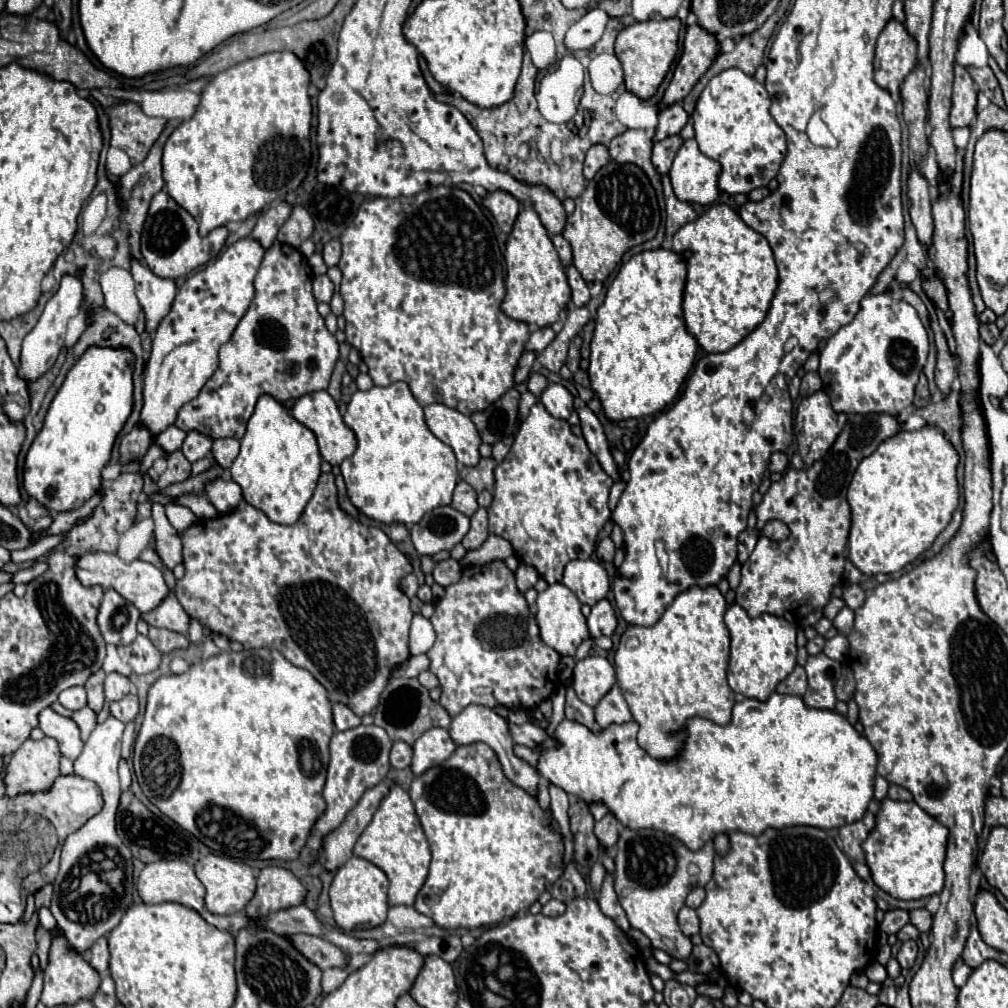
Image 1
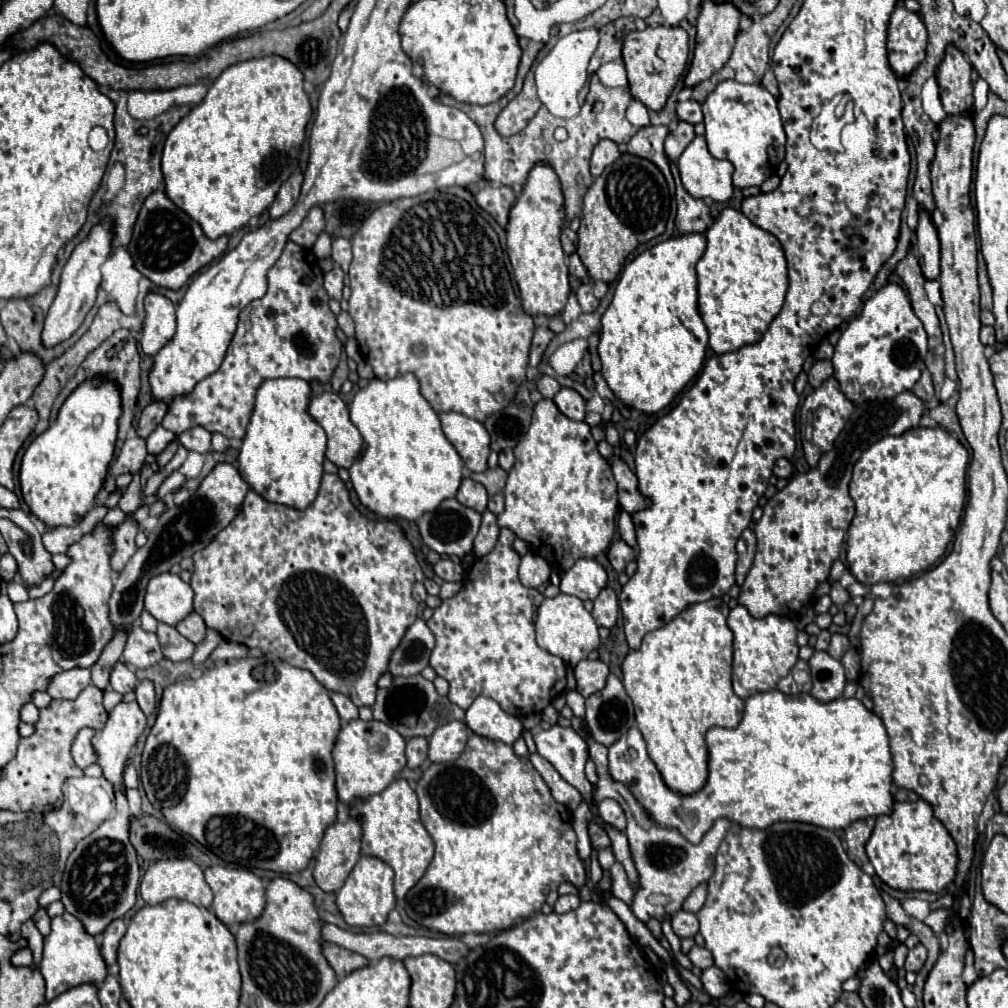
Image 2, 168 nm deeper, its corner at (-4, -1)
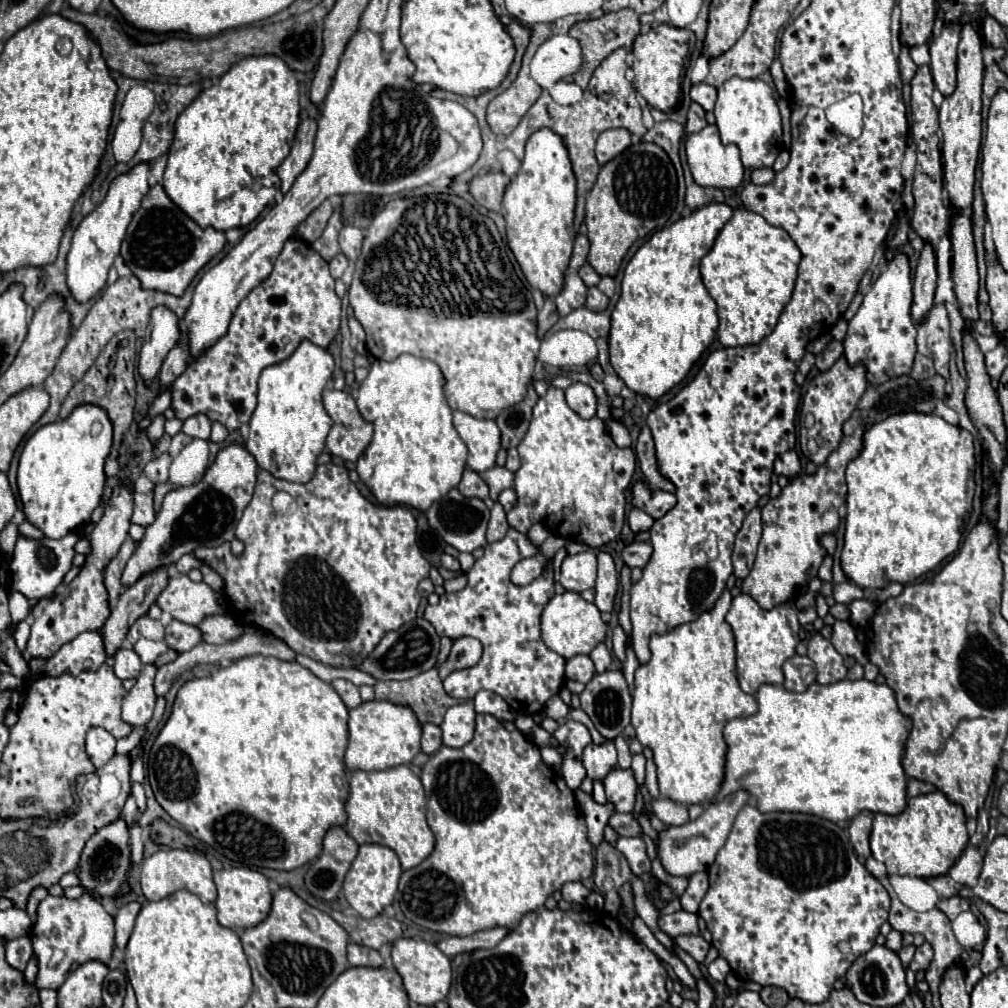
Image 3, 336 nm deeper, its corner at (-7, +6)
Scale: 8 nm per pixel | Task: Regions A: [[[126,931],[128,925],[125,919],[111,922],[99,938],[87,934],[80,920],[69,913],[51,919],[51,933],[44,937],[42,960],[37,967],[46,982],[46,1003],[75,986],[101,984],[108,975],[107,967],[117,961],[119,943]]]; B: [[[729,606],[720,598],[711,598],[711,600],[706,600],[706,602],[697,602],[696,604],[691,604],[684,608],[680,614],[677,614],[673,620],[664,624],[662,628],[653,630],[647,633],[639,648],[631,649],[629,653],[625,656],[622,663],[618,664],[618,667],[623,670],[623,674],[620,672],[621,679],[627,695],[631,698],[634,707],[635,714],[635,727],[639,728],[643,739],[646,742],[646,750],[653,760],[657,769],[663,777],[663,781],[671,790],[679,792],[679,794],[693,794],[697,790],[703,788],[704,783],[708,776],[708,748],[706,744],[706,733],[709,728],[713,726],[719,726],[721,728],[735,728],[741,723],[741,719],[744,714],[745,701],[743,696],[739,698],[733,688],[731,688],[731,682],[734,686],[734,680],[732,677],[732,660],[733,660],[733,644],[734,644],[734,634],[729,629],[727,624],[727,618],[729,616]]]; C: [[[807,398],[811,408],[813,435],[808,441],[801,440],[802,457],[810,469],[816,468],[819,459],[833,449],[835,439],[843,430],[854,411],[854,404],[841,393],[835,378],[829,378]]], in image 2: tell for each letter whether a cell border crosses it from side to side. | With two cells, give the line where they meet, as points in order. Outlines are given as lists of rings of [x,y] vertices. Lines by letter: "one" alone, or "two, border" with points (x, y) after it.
A: two, border (98, 938), (102, 960), (107, 966)
B: one
C: one

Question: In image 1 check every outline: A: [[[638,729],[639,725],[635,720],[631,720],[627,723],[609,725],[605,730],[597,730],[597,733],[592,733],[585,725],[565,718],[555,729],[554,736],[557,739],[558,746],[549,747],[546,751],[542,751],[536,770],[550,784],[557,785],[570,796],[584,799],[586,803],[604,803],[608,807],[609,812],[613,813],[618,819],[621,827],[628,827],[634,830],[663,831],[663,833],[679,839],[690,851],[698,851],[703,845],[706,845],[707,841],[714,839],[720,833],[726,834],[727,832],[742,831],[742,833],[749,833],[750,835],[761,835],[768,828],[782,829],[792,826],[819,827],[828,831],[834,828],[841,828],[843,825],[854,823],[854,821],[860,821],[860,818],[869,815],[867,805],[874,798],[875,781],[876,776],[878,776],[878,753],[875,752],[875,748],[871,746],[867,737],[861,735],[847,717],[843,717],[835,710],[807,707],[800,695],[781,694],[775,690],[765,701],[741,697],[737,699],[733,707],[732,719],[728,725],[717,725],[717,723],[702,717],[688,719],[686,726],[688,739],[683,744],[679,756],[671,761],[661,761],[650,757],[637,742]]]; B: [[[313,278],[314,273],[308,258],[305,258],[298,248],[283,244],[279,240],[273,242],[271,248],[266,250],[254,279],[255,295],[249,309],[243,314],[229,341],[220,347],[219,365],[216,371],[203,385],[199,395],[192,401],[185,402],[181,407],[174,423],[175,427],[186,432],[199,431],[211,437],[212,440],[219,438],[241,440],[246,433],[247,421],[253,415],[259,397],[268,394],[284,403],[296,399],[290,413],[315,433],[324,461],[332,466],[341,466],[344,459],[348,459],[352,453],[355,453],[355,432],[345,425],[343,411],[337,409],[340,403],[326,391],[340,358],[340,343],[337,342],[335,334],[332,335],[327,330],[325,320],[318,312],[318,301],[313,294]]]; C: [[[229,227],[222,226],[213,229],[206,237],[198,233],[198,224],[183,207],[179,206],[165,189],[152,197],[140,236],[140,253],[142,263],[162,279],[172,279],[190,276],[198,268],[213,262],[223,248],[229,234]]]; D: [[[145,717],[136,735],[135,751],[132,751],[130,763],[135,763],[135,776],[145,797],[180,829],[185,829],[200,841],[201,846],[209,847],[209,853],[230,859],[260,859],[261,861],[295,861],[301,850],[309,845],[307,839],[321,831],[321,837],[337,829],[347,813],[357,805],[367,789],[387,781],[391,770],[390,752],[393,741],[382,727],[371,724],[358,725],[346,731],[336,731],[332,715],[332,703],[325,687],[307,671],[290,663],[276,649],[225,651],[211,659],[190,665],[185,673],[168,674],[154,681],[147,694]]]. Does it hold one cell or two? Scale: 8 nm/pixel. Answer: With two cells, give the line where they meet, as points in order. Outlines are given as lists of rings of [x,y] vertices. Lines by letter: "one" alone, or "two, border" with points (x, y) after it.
A: one
B: two, border (325, 390), (308, 392), (296, 400)
C: one
D: two, border (336, 731), (328, 743), (329, 759), (321, 792), (325, 810), (312, 827), (313, 835)

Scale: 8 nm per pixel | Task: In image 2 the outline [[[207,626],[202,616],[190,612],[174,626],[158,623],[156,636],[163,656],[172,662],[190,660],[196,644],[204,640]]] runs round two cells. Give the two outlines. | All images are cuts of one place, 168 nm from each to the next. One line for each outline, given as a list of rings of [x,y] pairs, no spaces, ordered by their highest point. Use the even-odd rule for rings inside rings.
[[[195,611],[190,612],[183,620],[177,622],[174,628],[195,645],[204,640],[205,631],[208,629],[203,617]]]
[[[158,623],[156,636],[166,659],[172,662],[182,662],[193,657],[196,645],[177,632],[174,626]]]

